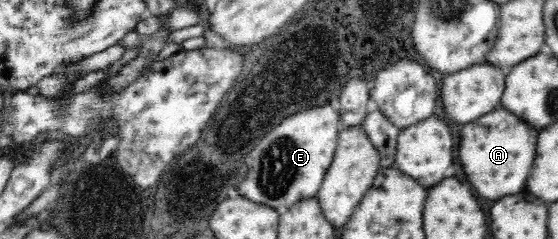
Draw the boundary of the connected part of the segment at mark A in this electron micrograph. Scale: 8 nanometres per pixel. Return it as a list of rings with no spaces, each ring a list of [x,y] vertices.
[[[503,105],[482,115],[474,123],[464,125],[460,145],[457,147],[466,179],[482,197],[490,201],[518,193],[524,187],[534,165],[538,133],[540,129],[530,127],[526,121],[518,119],[513,111]]]

